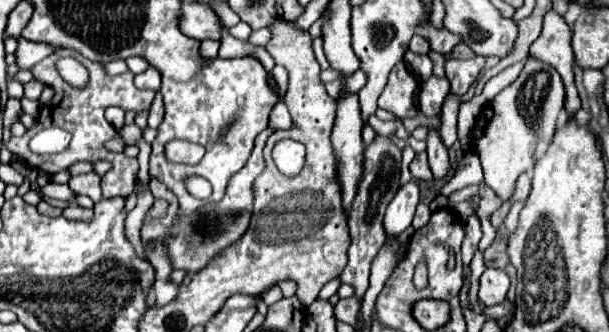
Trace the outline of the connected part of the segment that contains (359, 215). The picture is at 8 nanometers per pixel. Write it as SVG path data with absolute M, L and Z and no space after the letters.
M376 136L374 144L364 150L364 178L358 184L358 196L354 200L354 208L348 220L350 228L350 248L348 248L348 264L340 274L342 282L348 282L356 288L356 296L362 298L368 288L370 266L376 254L380 252L382 244L386 242L386 234L382 234L382 216L390 200L398 190L400 180L400 166L402 166L402 152L398 146L390 142L390 136Z

